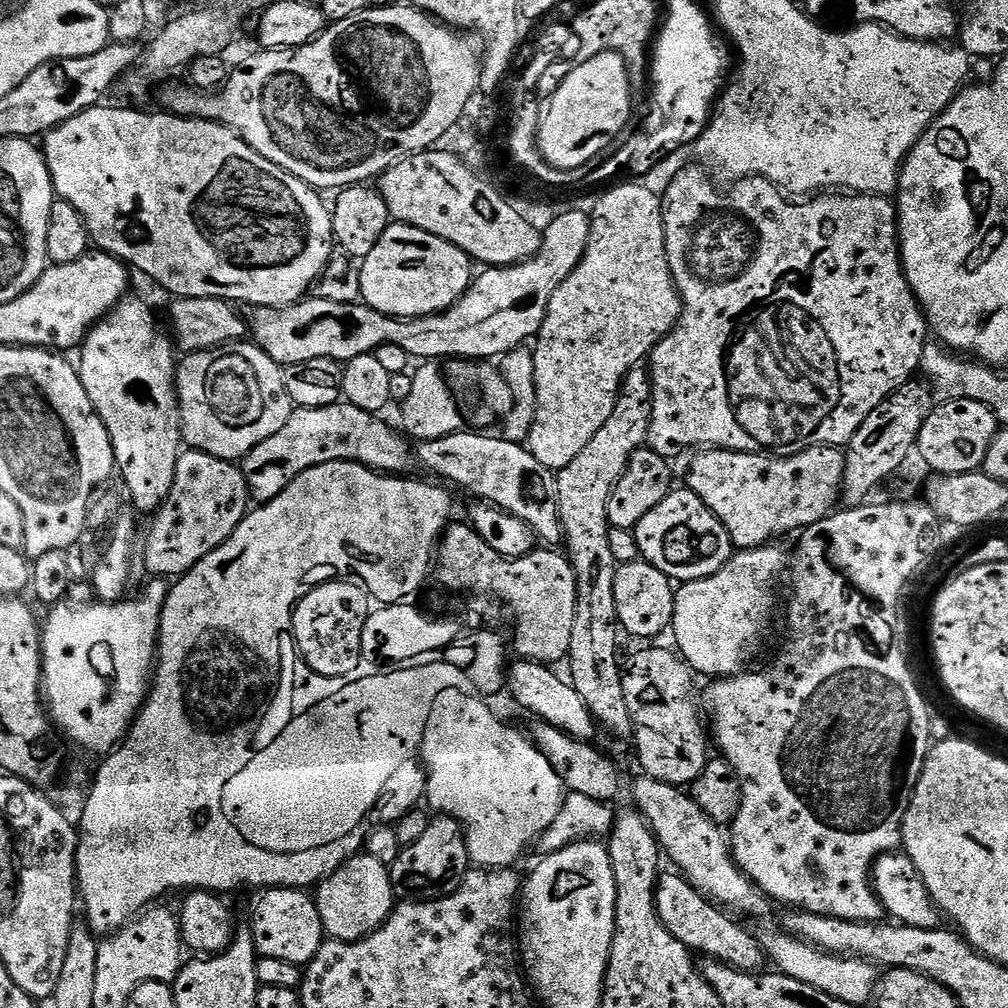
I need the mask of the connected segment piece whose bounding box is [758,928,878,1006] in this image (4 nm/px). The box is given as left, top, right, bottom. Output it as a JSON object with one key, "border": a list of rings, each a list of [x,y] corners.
{"border":[[[768,928],[764,933],[759,933],[758,939],[771,967],[784,976],[798,978],[798,982],[806,982],[842,1002],[850,1002],[853,1006],[860,1006],[867,1000],[869,1003],[873,999],[878,983],[878,968],[872,961],[822,952],[813,944],[799,940],[791,932],[783,930],[775,932]]]}

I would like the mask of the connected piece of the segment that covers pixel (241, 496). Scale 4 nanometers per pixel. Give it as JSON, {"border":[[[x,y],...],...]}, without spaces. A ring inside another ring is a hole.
{"border":[[[181,451],[174,486],[159,513],[160,521],[144,548],[144,564],[156,578],[179,578],[206,554],[218,550],[238,530],[250,511],[250,493],[243,467],[205,452]]]}

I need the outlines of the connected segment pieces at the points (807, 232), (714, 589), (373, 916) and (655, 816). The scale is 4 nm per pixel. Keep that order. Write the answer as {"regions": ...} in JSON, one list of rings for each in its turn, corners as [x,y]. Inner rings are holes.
{"regions":[[[[746,176],[725,187],[724,192],[732,196],[732,206],[742,208],[746,216],[740,216],[740,212],[722,212],[722,208],[712,202],[698,216],[702,224],[686,224],[680,230],[680,242],[668,245],[668,265],[672,277],[676,279],[676,289],[680,292],[682,311],[675,328],[658,341],[650,353],[652,425],[648,427],[647,447],[660,456],[673,458],[683,448],[728,448],[731,452],[793,456],[808,448],[847,446],[854,434],[858,434],[862,422],[874,414],[876,407],[920,372],[923,348],[930,340],[930,325],[924,309],[908,284],[908,275],[904,273],[897,205],[882,196],[863,194],[820,194],[809,199],[812,200],[809,204],[791,204],[788,201],[791,199],[781,189],[761,176]],[[740,234],[744,236],[744,242],[738,246]],[[750,234],[760,234],[762,238],[758,246],[748,250]]],[[[780,546],[737,551],[718,574],[687,581],[676,588],[670,632],[676,635],[675,647],[693,673],[701,672],[708,678],[734,676],[755,654],[776,608],[776,579],[786,572],[784,552],[776,547]]],[[[357,854],[320,881],[314,899],[324,931],[331,939],[362,940],[380,928],[393,910],[394,889],[389,865],[373,856]]],[[[643,774],[637,776],[632,788],[635,811],[640,812],[652,827],[663,855],[676,863],[675,871],[689,880],[703,896],[725,909],[737,908],[744,916],[770,915],[774,909],[773,901],[736,865],[729,833],[710,819],[683,787],[658,782]]]]}

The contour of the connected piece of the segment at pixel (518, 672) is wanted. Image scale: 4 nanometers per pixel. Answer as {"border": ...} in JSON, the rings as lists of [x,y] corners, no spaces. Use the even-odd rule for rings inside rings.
{"border":[[[517,659],[511,665],[510,671],[507,673],[507,691],[512,691],[512,696],[525,708],[528,712],[536,715],[537,721],[545,724],[553,724],[555,728],[560,728],[563,732],[569,732],[575,740],[593,739],[592,735],[598,732],[598,723],[592,716],[590,710],[586,706],[586,702],[582,702],[582,694],[578,694],[578,690],[574,690],[574,686],[567,679],[564,680],[547,664],[539,664],[533,660]]]}

